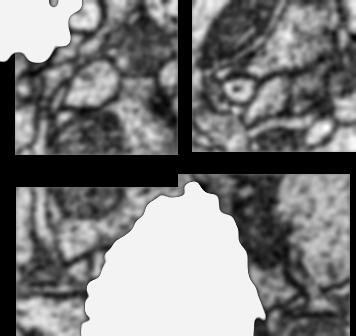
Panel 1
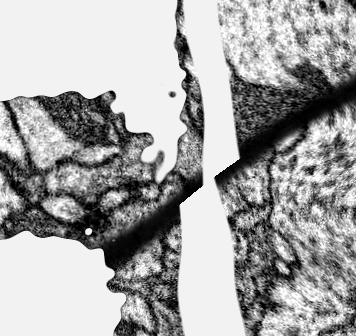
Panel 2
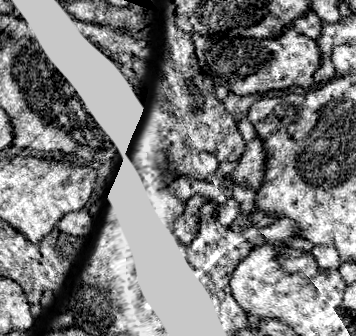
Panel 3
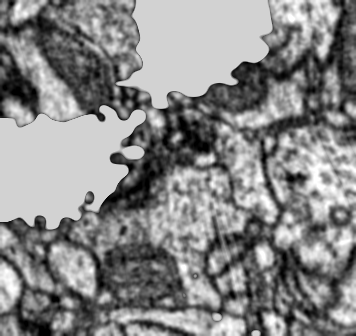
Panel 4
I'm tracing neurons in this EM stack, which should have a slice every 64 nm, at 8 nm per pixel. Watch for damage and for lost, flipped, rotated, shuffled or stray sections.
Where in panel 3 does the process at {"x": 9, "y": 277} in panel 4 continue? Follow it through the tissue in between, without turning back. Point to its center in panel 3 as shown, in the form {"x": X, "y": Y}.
{"x": 7, "y": 309}

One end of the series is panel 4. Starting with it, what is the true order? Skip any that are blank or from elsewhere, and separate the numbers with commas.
4, 1, 2, 3

